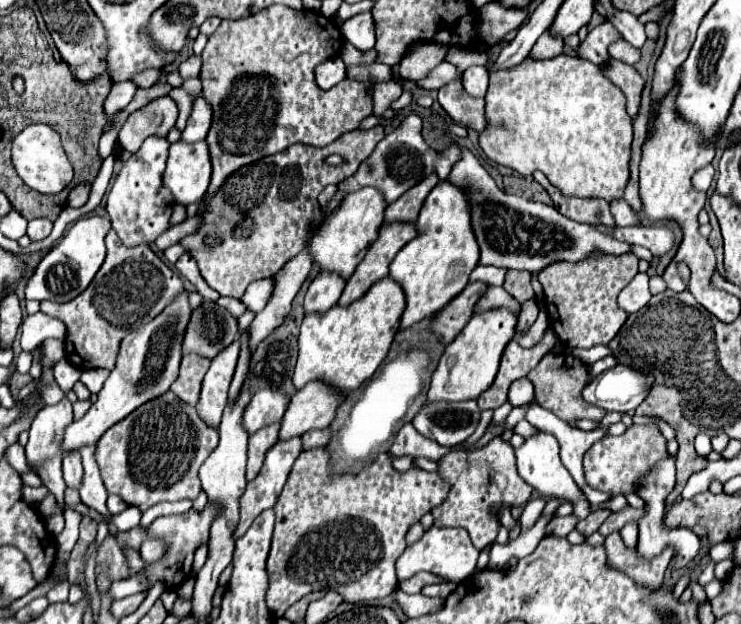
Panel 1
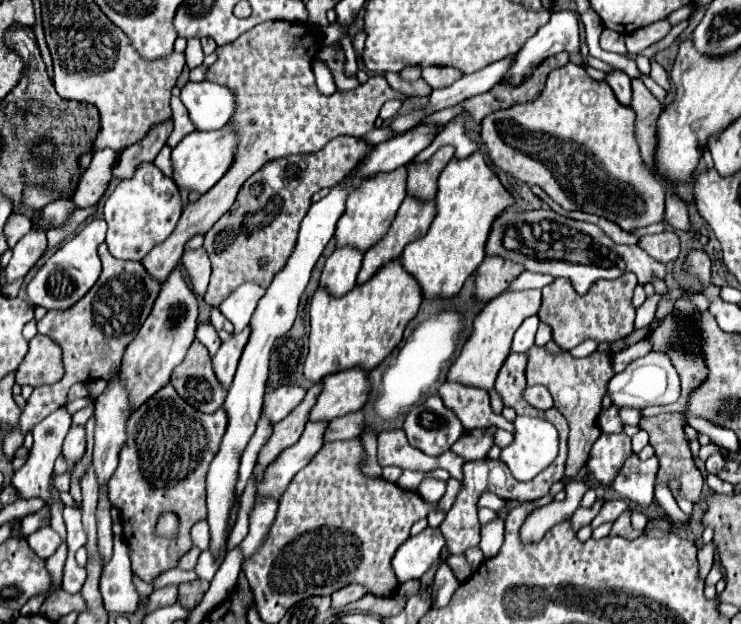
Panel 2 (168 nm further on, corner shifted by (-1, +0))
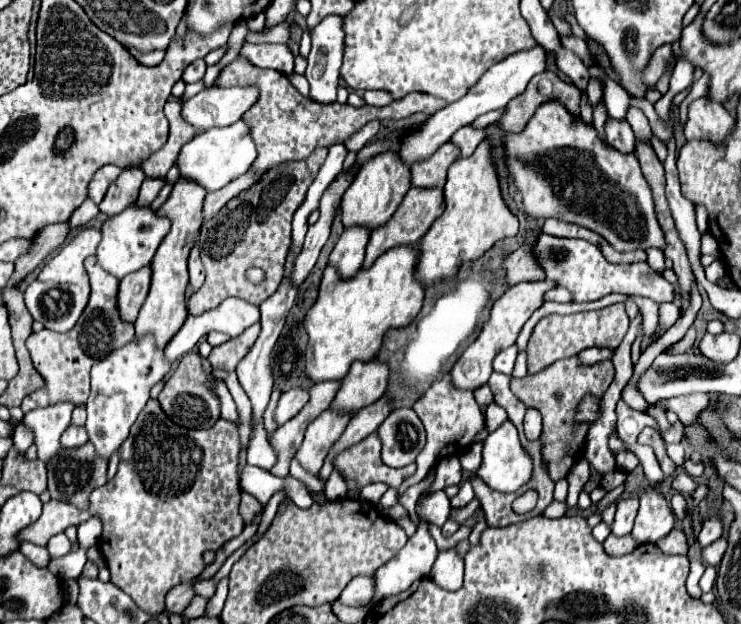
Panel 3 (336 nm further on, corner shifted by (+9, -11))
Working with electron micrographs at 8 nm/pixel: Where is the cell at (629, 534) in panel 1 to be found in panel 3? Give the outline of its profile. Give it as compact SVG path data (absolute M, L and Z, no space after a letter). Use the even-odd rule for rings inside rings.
M626 498L618 502L618 510L616 510L616 518L612 524L612 532L616 536L626 536L632 532L634 526L634 518L638 512L638 498Z

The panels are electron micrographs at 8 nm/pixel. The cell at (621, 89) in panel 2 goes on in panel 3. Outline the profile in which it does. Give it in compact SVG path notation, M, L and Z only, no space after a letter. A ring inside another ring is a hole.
M610 116L604 128L610 144L614 144L620 152L634 152L634 132L626 120L616 120Z

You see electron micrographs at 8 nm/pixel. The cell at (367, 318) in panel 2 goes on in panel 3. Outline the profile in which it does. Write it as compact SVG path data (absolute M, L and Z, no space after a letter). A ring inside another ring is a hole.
M414 246L390 248L376 258L372 268L360 270L350 280L338 278L332 266L324 270L318 298L304 318L304 330L308 332L306 376L312 382L342 380L354 360L370 362L378 356L388 330L408 326L416 318L424 288L414 280L410 268L414 268Z

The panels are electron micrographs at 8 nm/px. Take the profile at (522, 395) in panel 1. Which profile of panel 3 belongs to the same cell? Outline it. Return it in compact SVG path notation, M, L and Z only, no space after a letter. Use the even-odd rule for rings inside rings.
M528 408L526 416L524 416L524 432L528 436L528 440L534 440L542 434L542 416L536 408Z

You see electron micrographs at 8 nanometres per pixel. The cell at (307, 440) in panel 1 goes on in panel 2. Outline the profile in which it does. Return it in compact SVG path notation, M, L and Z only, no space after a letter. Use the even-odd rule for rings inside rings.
M354 411L348 413L344 417L332 419L330 427L326 431L326 441L348 441L348 439L356 439L362 435L366 423L364 423L364 411Z

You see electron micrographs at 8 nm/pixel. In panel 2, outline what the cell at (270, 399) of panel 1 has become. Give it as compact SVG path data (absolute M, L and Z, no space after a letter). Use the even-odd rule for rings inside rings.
M300 385L278 387L266 395L264 411L272 419L272 423L276 423L276 421L284 419L288 413L292 413L292 409L296 409L296 405L300 405L304 395L306 395L306 389L302 389Z

